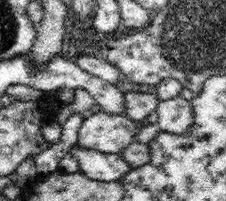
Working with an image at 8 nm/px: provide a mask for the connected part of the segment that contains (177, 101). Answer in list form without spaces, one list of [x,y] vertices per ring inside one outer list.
[[[181,96],[166,101],[159,100],[155,111],[158,113],[157,125],[160,127],[160,131],[184,134],[194,123],[192,103]]]

